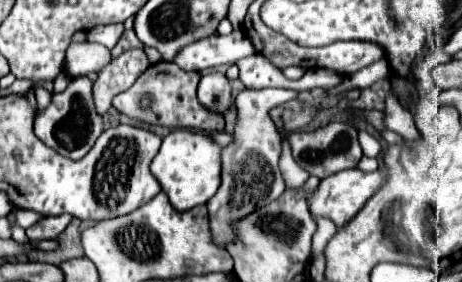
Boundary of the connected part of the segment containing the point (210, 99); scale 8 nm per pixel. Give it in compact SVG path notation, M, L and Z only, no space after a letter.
M209 72L201 76L197 98L199 98L199 104L205 106L205 110L225 116L235 106L231 92L233 92L231 80L225 74Z

